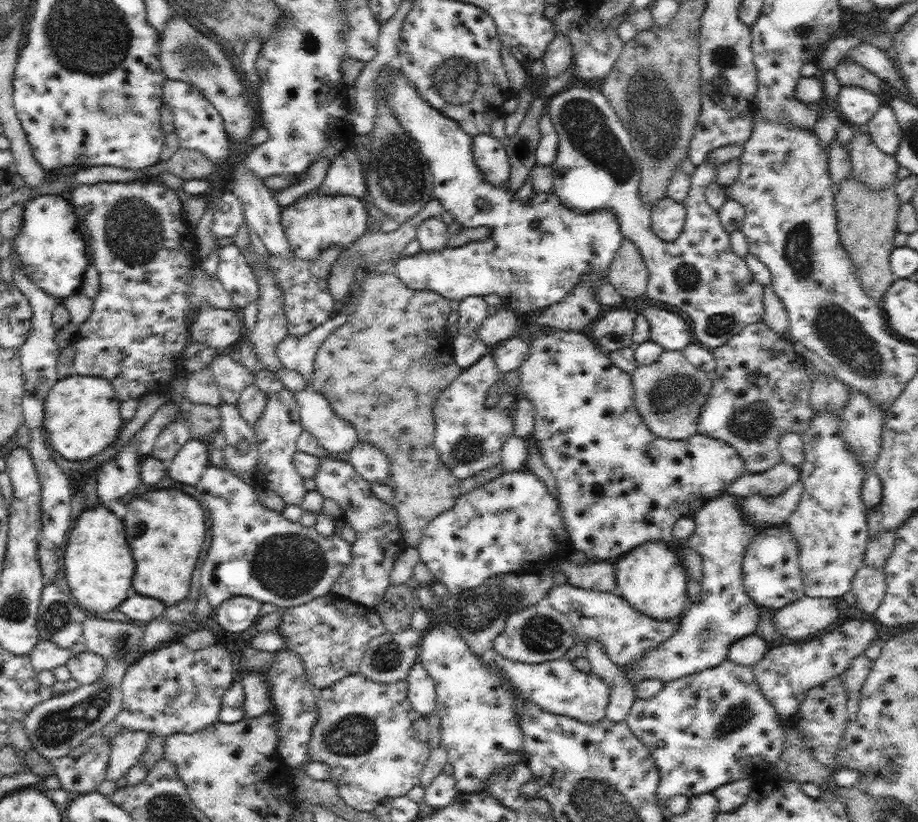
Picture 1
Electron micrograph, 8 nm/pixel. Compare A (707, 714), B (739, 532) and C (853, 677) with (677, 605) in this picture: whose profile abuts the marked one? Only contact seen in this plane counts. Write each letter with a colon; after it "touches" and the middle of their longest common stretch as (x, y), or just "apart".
A: apart
B: touches (685, 607)
C: apart

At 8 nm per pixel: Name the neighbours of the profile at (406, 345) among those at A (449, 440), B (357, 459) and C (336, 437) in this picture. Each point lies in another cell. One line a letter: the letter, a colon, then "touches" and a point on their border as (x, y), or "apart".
A: touches (434, 431)
B: touches (383, 453)
C: touches (336, 413)

